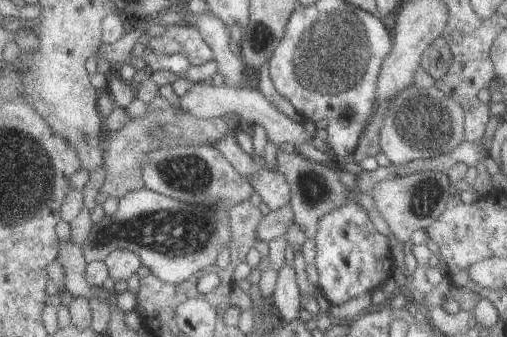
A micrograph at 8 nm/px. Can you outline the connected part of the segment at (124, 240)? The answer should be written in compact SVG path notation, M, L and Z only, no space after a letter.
M142 187L121 196L112 215L104 215L92 224L80 248L86 263L103 261L110 251L116 249L136 253L141 265L148 268L158 280L171 285L178 284L189 276L200 275L214 267L219 247L226 246L230 240L227 210L231 206L224 199L210 208L204 208L202 204L182 204Z

